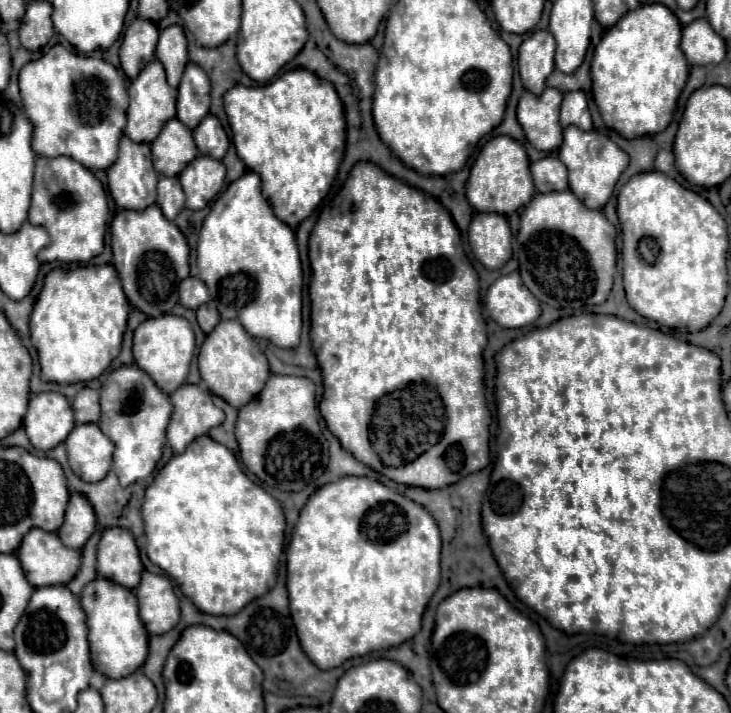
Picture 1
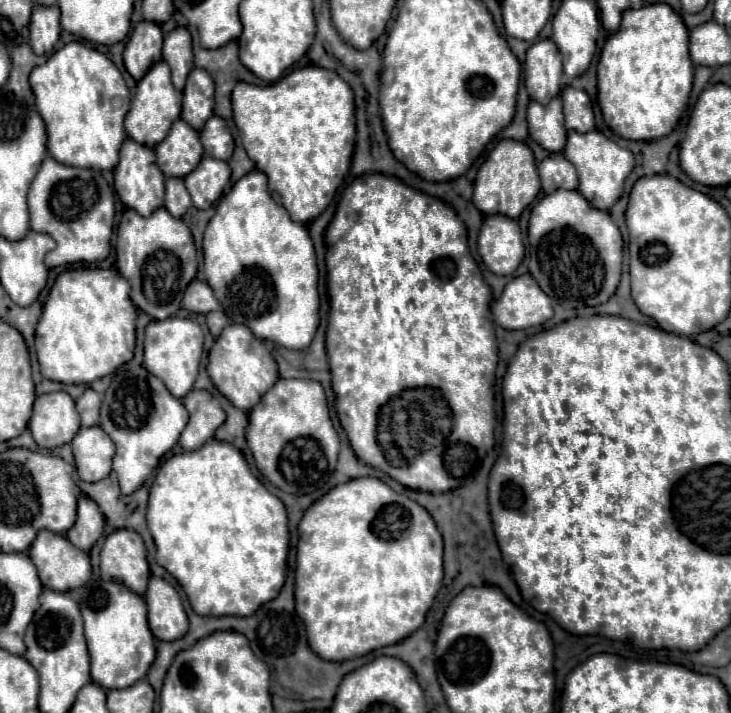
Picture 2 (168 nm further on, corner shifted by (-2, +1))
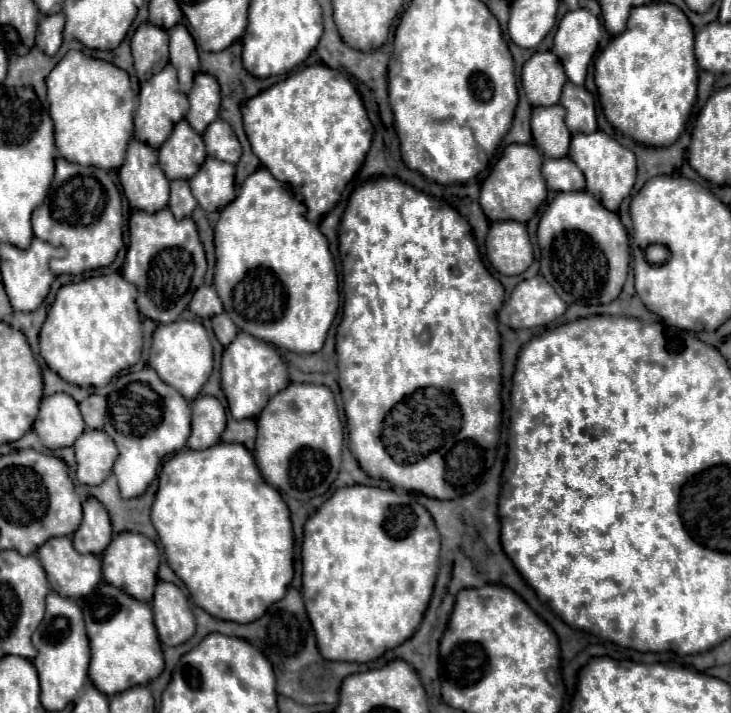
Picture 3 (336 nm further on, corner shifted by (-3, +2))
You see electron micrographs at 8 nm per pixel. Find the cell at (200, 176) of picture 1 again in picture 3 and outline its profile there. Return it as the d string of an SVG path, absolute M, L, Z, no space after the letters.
M208 157L202 169L190 179L190 189L204 211L220 211L222 205L236 197L234 165Z

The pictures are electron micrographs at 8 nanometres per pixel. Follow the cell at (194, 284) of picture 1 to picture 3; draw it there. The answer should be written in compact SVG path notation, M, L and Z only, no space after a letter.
M202 285L194 291L194 297L192 297L188 309L198 317L212 317L214 313L224 311L222 301L218 299L214 287L208 287L208 285Z

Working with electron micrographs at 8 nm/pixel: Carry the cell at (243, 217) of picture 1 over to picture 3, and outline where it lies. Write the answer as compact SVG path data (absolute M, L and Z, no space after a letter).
M256 169L240 185L236 199L220 211L220 219L214 227L214 249L214 289L224 303L224 311L232 317L238 329L296 353L314 353L322 349L338 309L334 261L326 237L314 223L306 221L302 201L298 201L286 185L276 181L268 169Z

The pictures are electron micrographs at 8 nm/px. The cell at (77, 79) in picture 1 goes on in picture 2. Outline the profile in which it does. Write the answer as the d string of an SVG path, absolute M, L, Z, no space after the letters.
M71 42L61 50L57 50L45 64L33 68L29 80L37 100L37 110L47 126L49 154L61 164L93 168L93 170L113 170L119 158L121 142L127 138L123 128L123 118L129 112L129 90L125 86L121 72L113 66L113 62L105 54L85 48L81 42Z

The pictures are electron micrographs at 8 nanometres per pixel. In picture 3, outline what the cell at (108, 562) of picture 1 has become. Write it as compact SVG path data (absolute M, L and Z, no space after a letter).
M118 533L106 551L102 553L102 577L106 583L130 593L132 597L138 597L140 601L150 601L154 595L156 585L156 571L158 571L158 549L154 541L142 533Z

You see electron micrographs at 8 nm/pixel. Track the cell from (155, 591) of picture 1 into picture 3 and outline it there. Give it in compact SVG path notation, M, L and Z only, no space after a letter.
M158 581L150 605L160 643L164 647L180 645L194 635L196 621L188 607L188 599L174 583Z

